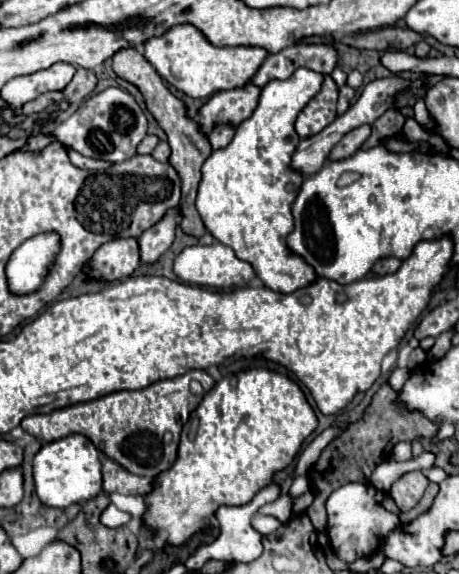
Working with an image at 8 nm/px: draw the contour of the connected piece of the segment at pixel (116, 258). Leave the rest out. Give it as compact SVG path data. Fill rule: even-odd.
M114 239L104 243L82 267L88 281L118 281L130 277L140 265L136 239Z

